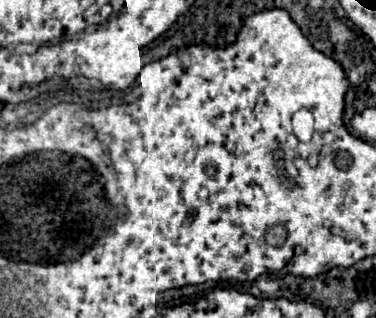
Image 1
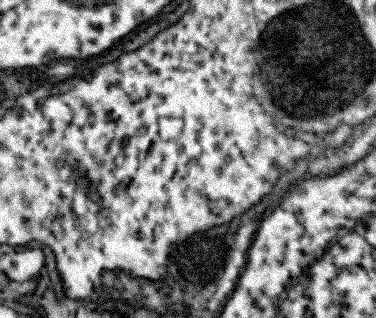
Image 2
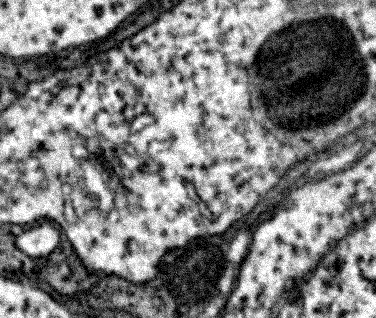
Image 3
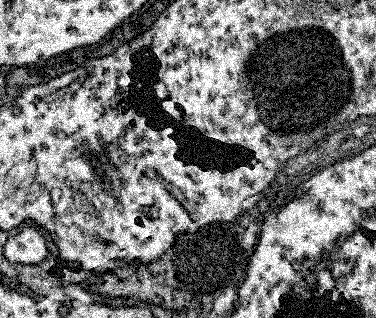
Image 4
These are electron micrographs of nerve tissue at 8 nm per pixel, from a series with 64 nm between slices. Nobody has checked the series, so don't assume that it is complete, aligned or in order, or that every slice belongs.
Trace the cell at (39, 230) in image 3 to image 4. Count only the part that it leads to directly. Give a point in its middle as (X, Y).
(27, 247)

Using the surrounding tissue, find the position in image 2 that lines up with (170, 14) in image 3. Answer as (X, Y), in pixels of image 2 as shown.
(167, 32)

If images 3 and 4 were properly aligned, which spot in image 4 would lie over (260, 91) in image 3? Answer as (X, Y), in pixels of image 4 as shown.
(250, 101)

